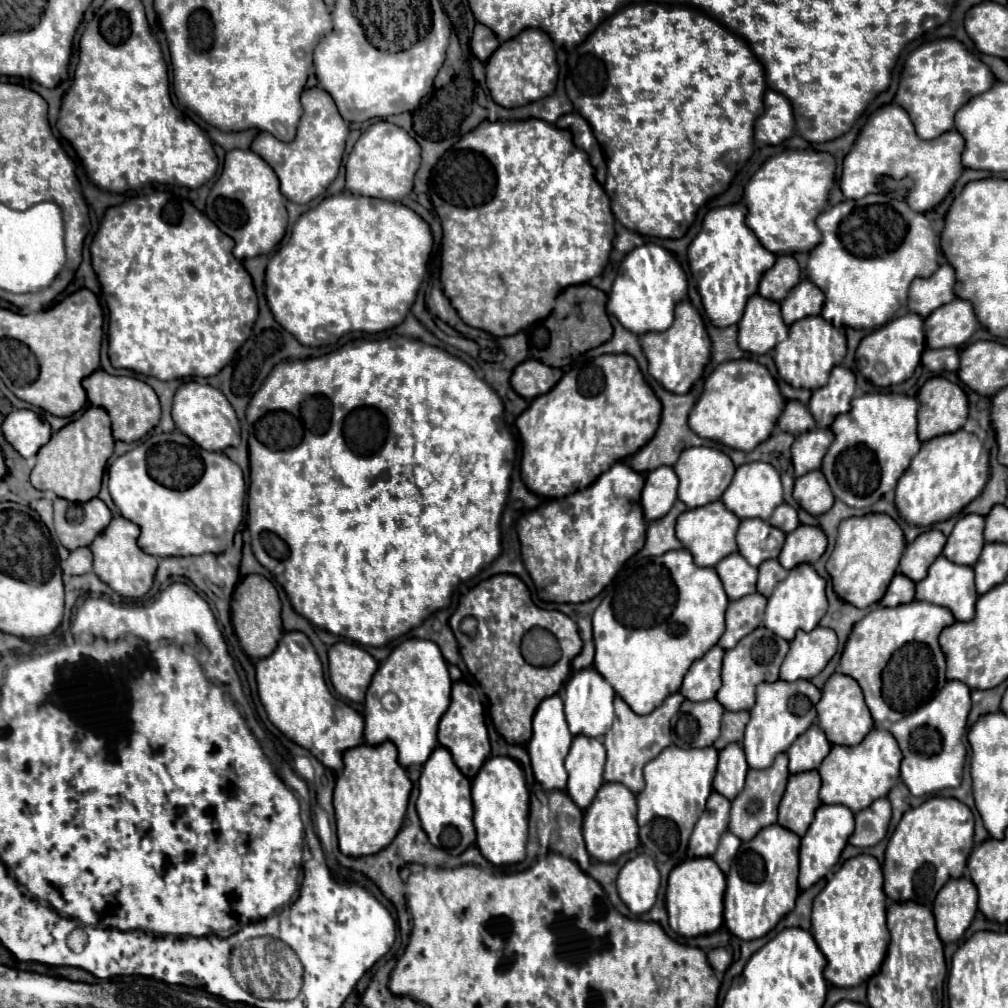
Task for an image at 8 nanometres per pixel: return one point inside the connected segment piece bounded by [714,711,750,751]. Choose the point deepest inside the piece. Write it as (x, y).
(733, 724)

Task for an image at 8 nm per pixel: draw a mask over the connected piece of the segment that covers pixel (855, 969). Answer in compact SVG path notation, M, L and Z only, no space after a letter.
M858 855L848 859L814 899L812 935L826 957L824 979L834 987L856 987L880 971L888 949L886 895L882 883L880 863L872 855Z

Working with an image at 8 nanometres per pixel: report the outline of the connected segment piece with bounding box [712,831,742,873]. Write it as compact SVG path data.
M726 831L726 833L722 835L720 845L718 845L718 851L714 853L712 859L718 863L718 867L720 867L724 873L728 873L728 867L730 867L734 855L736 855L740 843L742 843L742 841L740 841L736 835L732 835L730 831Z

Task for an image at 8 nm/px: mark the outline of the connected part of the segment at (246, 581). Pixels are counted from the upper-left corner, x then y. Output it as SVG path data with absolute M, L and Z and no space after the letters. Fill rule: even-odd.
M248 575L236 587L232 595L232 625L238 635L238 641L246 655L252 659L264 659L274 649L282 637L282 619L280 619L280 599L276 587L262 575Z

